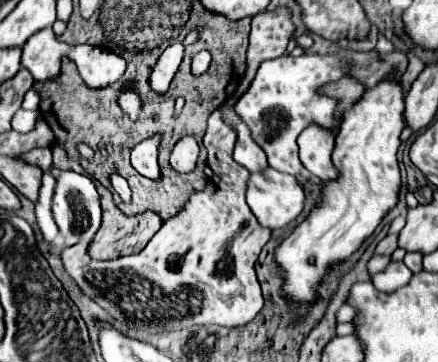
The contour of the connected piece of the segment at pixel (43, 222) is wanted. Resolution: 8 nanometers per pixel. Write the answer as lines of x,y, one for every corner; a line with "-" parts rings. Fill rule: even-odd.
46,173
42,177
42,187
40,187
40,197
36,201
36,223
42,231
42,237
46,243
52,243
58,235
58,227
52,219
52,211
50,211
50,205
52,205
52,195
54,195
54,187
56,187
56,179
54,175

